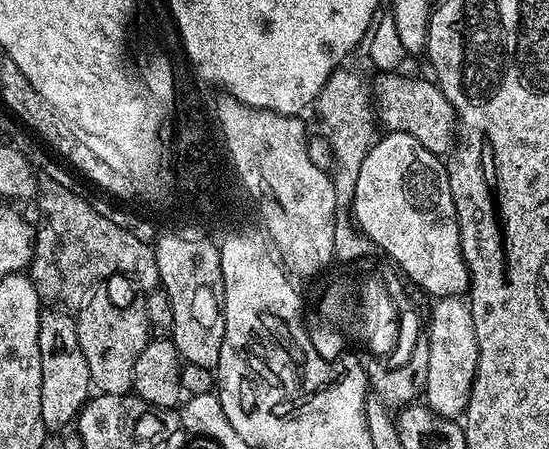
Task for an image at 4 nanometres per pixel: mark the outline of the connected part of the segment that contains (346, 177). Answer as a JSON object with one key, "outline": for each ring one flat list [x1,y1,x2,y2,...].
{"outline":[[338,68,323,86,314,103,320,118,319,135,330,144,332,152,331,180,334,184,335,230,333,259,348,264,366,256,375,255,375,246,365,238,355,226,351,215,354,189,358,180,358,171,362,160,375,141,376,114,372,101,372,92,365,82,356,74]]}

